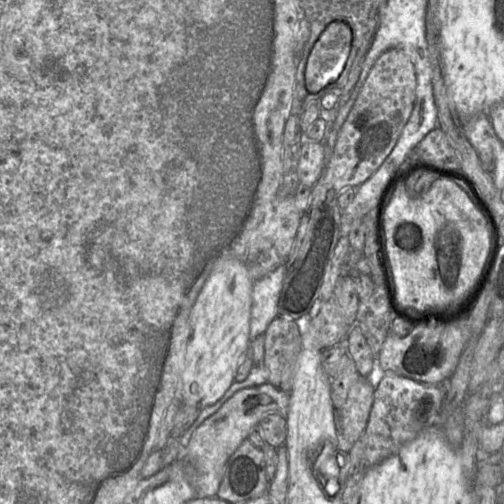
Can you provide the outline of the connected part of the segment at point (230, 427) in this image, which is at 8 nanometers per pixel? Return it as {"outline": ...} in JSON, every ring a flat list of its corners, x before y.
{"outline":[[269,382,244,388,230,397,222,407,207,418,193,433,188,446,182,450,183,470,196,497,217,497,225,465,251,430,270,414,287,417,289,394]]}

